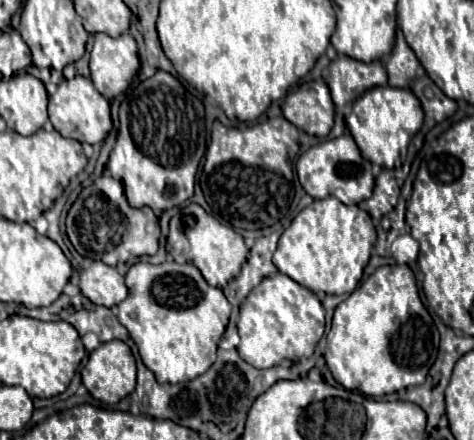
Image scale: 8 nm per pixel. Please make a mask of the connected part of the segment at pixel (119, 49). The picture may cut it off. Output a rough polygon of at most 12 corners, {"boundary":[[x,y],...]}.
{"boundary":[[96,33],[92,83],[112,99],[140,69],[134,37]]}

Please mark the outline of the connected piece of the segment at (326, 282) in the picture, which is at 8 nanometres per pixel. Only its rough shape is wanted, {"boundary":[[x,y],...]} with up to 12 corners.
{"boundary":[[358,205],[304,207],[274,253],[314,293],[352,293],[376,243]]}

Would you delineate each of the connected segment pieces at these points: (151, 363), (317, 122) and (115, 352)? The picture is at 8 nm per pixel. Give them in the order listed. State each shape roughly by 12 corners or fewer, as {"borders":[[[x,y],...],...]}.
{"borders":[[[134,263],[118,321],[160,383],[216,361],[222,289],[186,263]],[[306,81],[290,91],[284,117],[308,135],[334,125],[328,85]],[[120,339],[102,343],[82,383],[102,403],[136,387],[136,361]]]}

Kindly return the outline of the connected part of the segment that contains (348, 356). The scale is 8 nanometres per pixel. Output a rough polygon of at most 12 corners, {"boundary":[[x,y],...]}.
{"boundary":[[406,265],[342,301],[326,365],[380,397],[422,385],[436,325]]}

